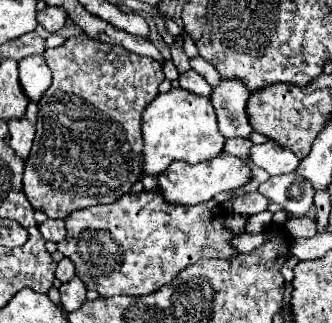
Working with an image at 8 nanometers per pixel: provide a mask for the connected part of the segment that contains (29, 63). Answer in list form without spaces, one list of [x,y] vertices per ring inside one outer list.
[[[34,54],[34,56],[20,60],[18,70],[20,70],[22,92],[26,94],[26,98],[30,102],[38,102],[40,96],[44,94],[44,90],[48,90],[48,86],[52,84],[52,74],[50,74],[42,54]]]

